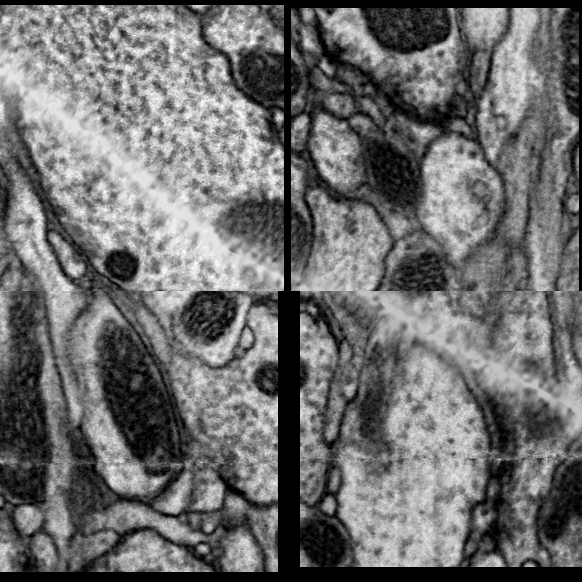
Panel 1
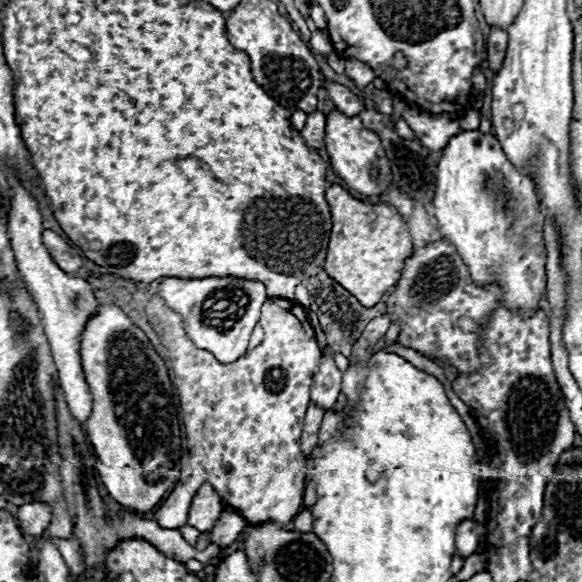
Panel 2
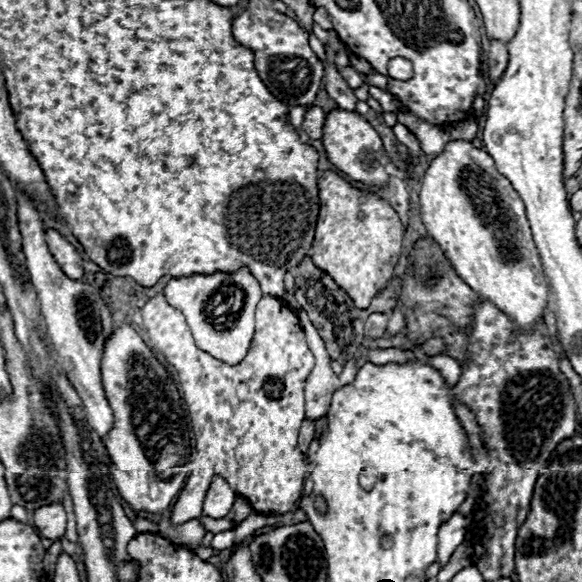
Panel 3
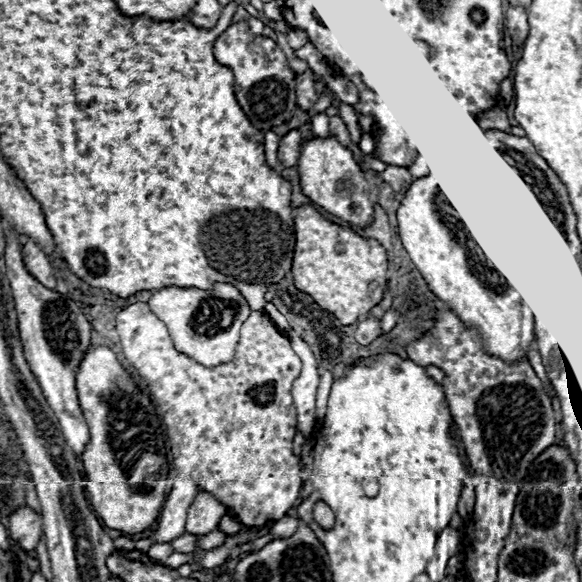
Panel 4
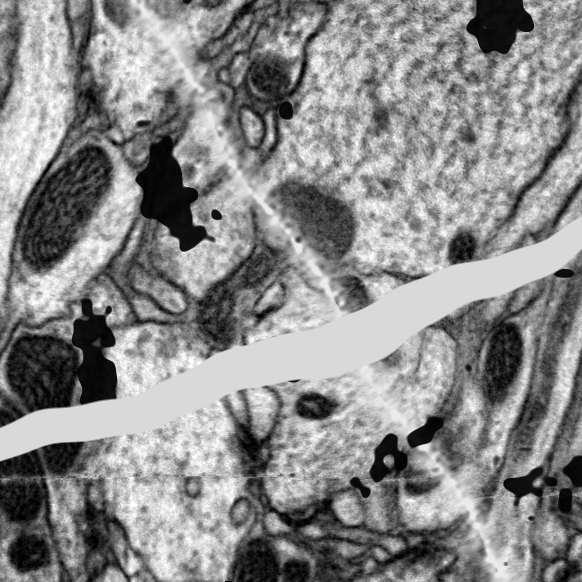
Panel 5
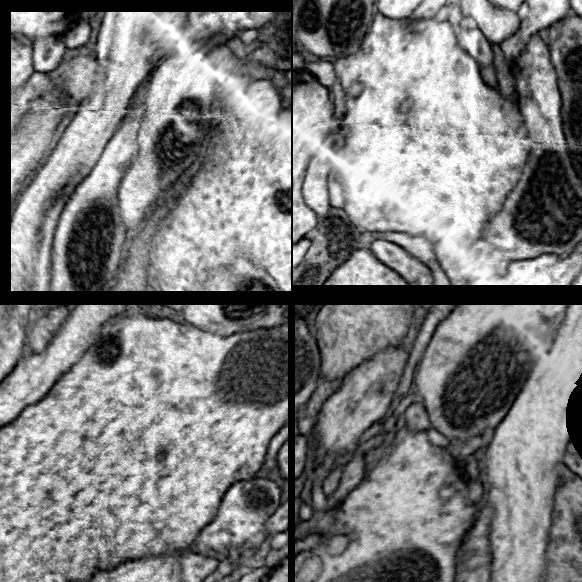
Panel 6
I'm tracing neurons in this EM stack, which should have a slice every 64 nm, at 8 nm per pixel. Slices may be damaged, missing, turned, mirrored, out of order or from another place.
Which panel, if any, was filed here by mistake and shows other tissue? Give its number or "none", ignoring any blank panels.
none

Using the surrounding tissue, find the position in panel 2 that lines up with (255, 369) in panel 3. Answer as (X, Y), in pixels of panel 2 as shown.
(257, 363)

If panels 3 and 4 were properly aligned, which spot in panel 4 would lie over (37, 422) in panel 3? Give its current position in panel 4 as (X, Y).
(3, 428)

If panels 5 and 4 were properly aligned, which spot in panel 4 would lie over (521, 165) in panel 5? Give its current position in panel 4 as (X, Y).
(40, 176)

